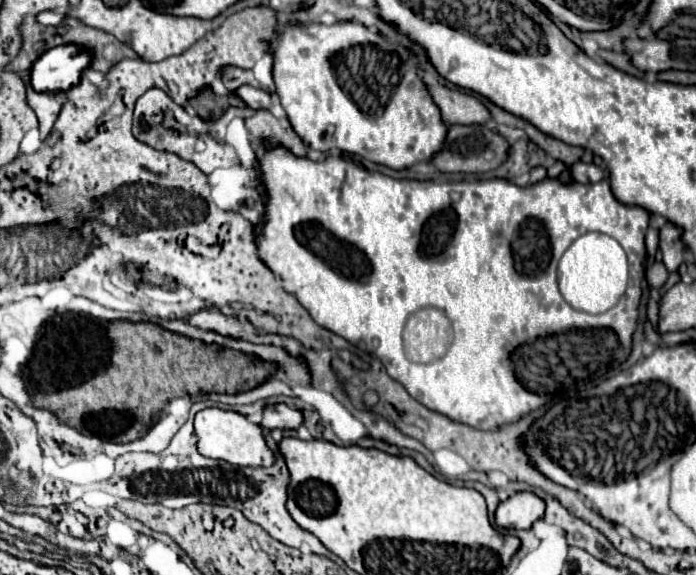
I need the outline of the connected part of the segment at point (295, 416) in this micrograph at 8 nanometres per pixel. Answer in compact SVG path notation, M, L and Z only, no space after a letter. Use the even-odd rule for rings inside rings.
M272 405L264 409L264 421L262 427L264 429L300 429L304 423L302 411L292 409L288 405Z

